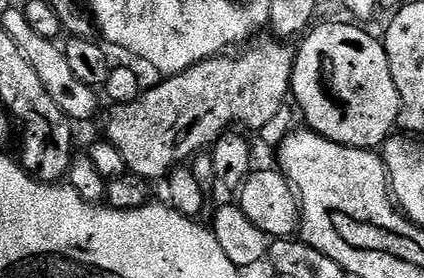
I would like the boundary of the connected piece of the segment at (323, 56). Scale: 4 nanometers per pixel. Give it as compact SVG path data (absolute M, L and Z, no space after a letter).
M331 21L328 25L316 24L302 38L303 46L298 46L297 49L297 68L295 76L291 79L291 91L293 101L303 108L308 121L306 124L313 127L314 132L323 134L338 145L375 151L390 135L391 128L396 128L401 102L397 83L393 79L389 55L382 40L378 36L366 33L362 24L350 24L346 25L343 21Z

